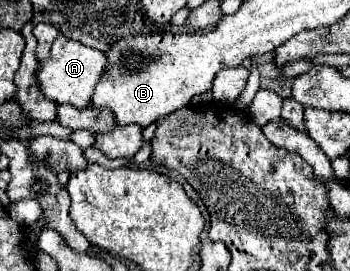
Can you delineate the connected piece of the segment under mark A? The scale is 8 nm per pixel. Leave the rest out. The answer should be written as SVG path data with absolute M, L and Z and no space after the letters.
M58 35L52 43L50 59L40 63L36 77L38 77L42 93L48 99L56 101L58 105L68 103L68 105L84 109L84 107L90 107L90 97L94 95L96 83L102 79L104 69L106 69L106 53L92 49L80 41L70 39L70 37Z

